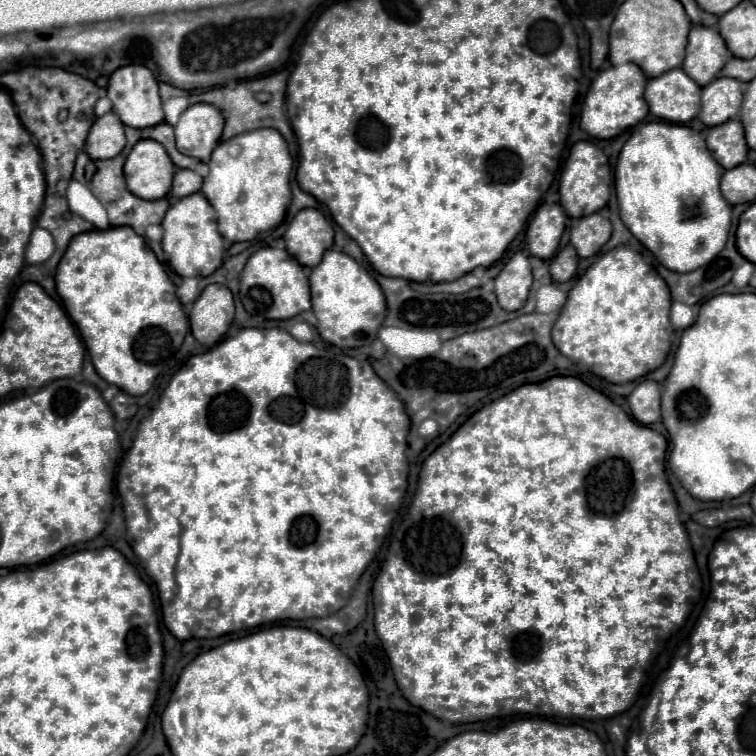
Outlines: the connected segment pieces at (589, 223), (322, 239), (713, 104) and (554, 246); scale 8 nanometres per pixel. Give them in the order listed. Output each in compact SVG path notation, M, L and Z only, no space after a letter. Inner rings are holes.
M602 213L582 217L570 231L570 243L576 247L580 257L592 257L610 239L612 223Z
M302 209L290 223L288 231L284 233L284 241L286 241L286 249L288 253L306 267L316 267L322 261L322 255L326 249L330 249L330 245L334 243L334 229L332 225L326 221L326 217L318 211L318 209Z
M718 77L702 89L700 121L708 127L736 119L742 105L740 81L730 77Z
M542 203L532 215L526 229L526 243L530 255L552 259L558 251L564 233L566 213L558 203Z

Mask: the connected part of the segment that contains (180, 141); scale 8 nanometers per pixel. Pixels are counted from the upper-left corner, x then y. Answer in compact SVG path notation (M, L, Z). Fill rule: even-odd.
M208 103L190 105L176 125L176 147L180 153L206 159L220 141L224 117L220 109Z

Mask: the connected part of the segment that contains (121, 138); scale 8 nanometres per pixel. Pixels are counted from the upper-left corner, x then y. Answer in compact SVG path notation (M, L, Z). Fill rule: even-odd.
M106 113L98 117L88 133L84 151L90 155L90 159L112 159L116 157L126 145L124 125L116 117L116 113Z

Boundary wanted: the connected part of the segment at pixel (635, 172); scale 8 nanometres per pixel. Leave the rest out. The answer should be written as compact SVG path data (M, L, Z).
M667 121L641 122L624 143L616 165L616 197L620 219L630 233L670 271L690 273L710 263L726 245L730 231L730 205L720 193L722 169L706 146L707 130L695 131L684 124Z

